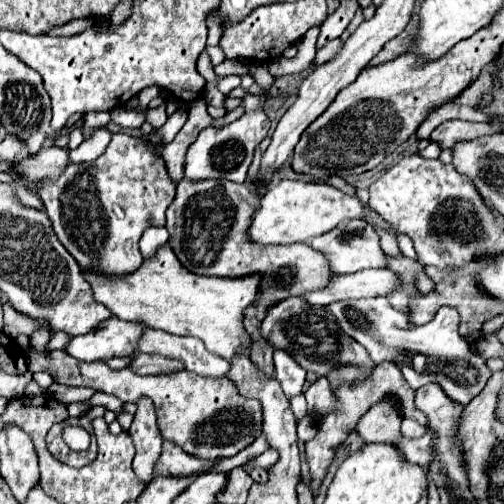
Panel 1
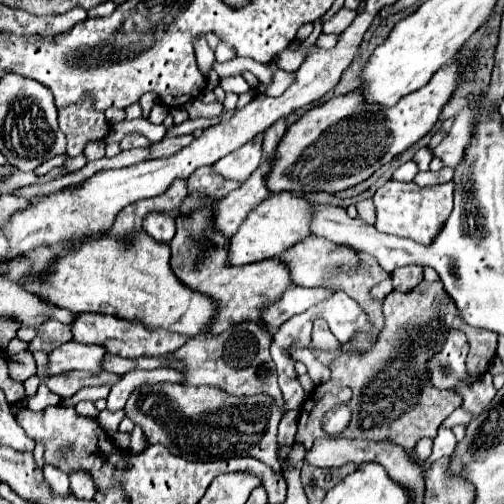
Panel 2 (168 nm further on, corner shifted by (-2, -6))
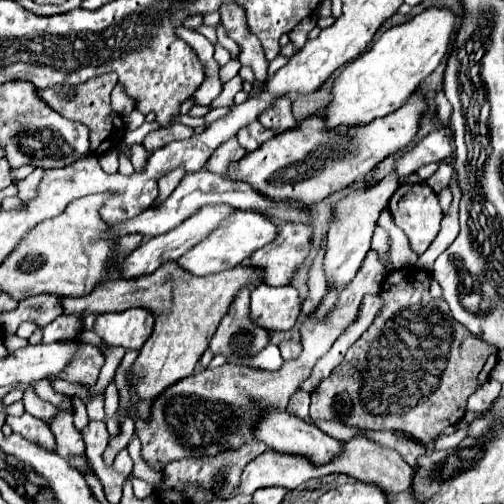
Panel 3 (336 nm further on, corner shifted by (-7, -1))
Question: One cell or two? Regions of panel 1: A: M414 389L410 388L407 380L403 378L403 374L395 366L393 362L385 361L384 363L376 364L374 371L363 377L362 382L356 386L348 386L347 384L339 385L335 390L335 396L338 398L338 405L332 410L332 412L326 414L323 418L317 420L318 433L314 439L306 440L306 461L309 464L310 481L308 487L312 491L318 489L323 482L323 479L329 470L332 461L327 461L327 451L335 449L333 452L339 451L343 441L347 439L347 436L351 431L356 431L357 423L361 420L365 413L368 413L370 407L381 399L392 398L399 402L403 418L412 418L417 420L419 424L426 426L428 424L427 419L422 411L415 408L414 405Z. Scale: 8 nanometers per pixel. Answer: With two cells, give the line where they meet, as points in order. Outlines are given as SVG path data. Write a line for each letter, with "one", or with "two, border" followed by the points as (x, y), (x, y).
A: one

